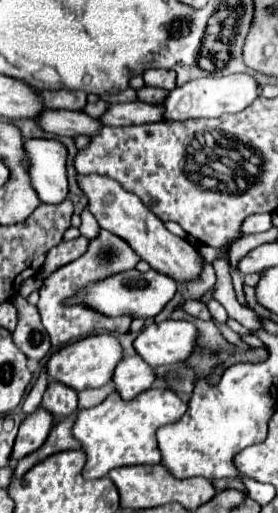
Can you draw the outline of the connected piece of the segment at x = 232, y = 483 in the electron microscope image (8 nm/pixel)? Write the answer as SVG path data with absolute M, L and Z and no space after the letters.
M224 478L224 480L214 480L212 482L216 486L216 490L226 490L226 488L238 488L242 492L246 492L246 486L238 480L238 478Z

